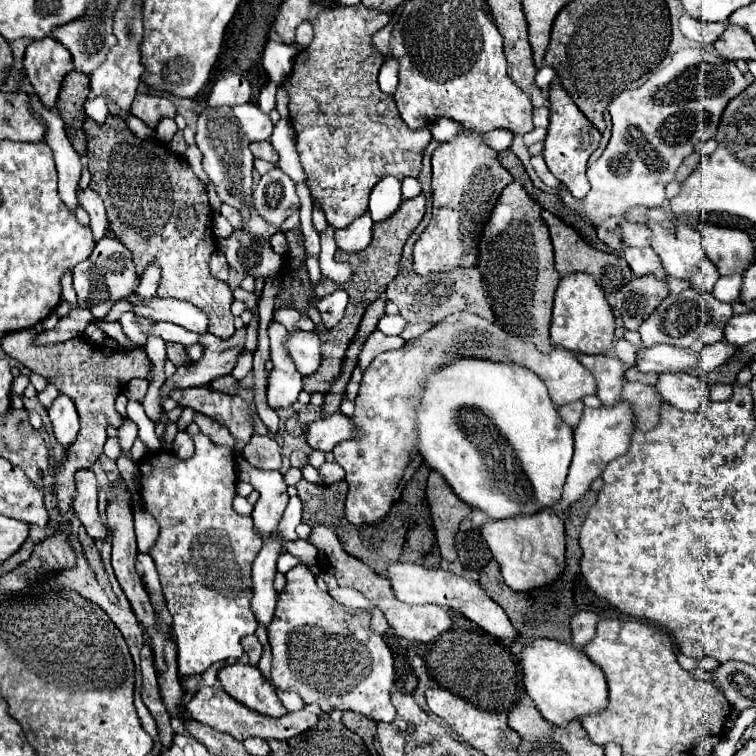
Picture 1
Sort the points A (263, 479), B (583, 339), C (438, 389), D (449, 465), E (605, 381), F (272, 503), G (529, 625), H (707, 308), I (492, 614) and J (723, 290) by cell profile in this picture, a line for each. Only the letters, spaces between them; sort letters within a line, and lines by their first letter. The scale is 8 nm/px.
A F
B
C D
E
G
H
I
J

